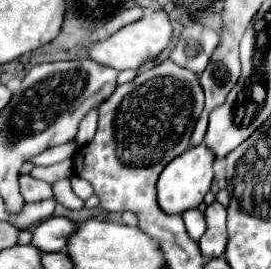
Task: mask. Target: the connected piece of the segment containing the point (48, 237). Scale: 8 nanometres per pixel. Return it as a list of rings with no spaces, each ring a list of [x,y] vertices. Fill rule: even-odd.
[[[51,216],[33,230],[33,246],[43,252],[61,252],[67,246],[67,238],[77,230],[77,222],[65,216]]]

